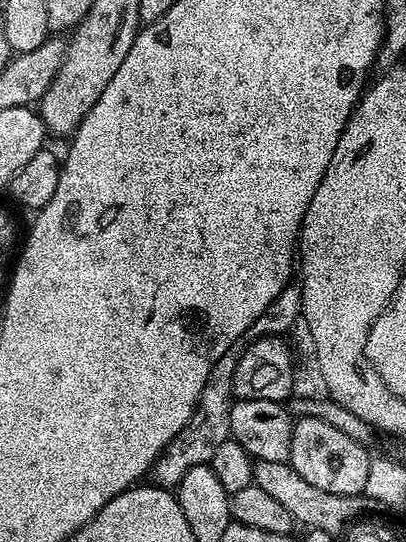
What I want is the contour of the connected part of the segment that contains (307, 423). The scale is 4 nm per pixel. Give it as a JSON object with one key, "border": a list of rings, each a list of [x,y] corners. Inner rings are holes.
{"border":[[[301,417],[293,427],[293,443],[291,444],[290,464],[301,479],[313,483],[313,487],[321,487],[321,491],[333,491],[333,495],[362,494],[366,487],[370,461],[373,458],[368,446],[357,443],[345,435],[345,431],[337,431],[337,427],[325,423],[325,419]]]}

